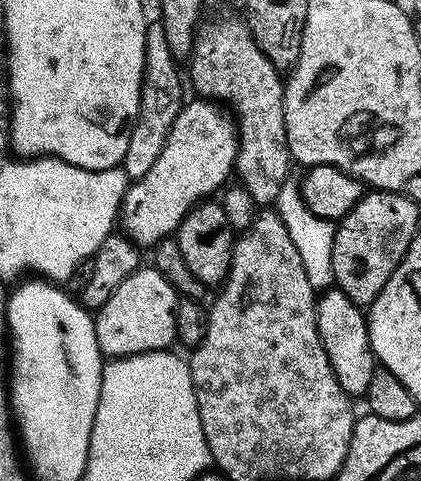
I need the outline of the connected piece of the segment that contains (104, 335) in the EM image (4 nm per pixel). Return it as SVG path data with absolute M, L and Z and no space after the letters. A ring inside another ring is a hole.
M152 265L142 266L95 313L93 328L102 356L122 359L148 351L164 351L172 348L177 336L176 313L179 296L167 277Z

